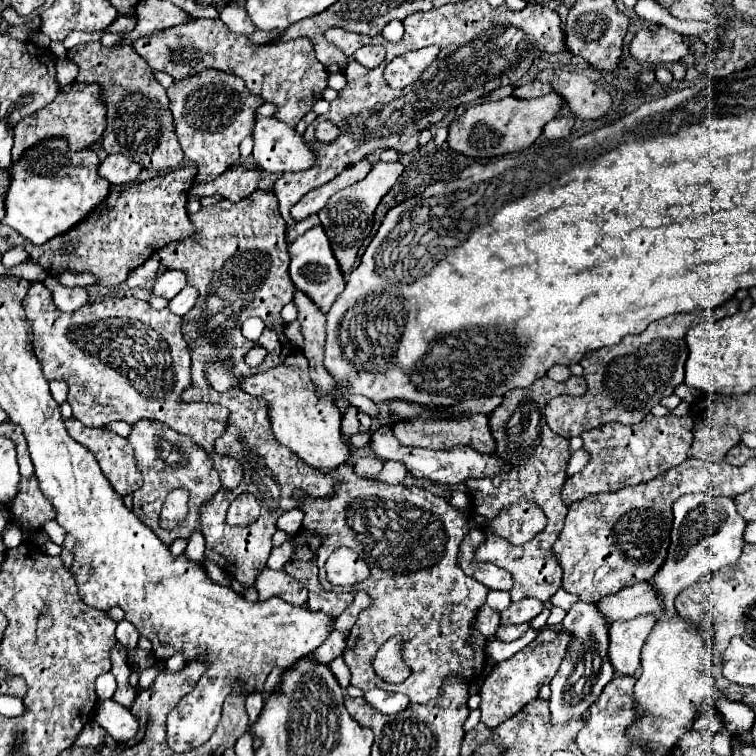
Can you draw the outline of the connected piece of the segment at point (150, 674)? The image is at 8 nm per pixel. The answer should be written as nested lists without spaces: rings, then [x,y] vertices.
[[[149,667],[149,669],[145,669],[145,671],[141,671],[139,673],[139,683],[137,683],[137,695],[141,693],[141,691],[145,691],[153,681],[155,681],[155,677],[157,677],[157,667]]]

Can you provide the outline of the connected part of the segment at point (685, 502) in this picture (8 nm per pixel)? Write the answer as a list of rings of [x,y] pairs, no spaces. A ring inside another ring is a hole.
[[[691,493],[685,497],[679,497],[673,503],[673,529],[671,529],[671,545],[669,555],[665,559],[665,565],[653,581],[649,581],[657,593],[661,593],[661,599],[665,601],[665,611],[661,621],[667,621],[667,617],[673,617],[673,601],[675,597],[701,577],[735,565],[737,557],[741,555],[741,549],[745,545],[743,531],[747,527],[747,521],[737,513],[733,499],[729,497],[711,497],[707,493]]]

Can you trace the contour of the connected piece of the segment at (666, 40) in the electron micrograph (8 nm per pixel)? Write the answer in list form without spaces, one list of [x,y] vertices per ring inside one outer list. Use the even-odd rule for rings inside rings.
[[[649,25],[635,35],[631,43],[631,55],[639,63],[673,63],[687,55],[687,45],[679,33],[663,25]]]

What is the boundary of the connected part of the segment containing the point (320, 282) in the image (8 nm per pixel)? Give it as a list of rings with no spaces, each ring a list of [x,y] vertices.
[[[315,225],[309,231],[305,231],[301,237],[297,237],[289,245],[289,257],[291,257],[289,275],[291,275],[295,289],[303,291],[327,315],[335,297],[345,289],[345,279],[343,279],[343,273],[337,269],[337,261],[333,257],[331,245],[329,245],[321,225]]]

